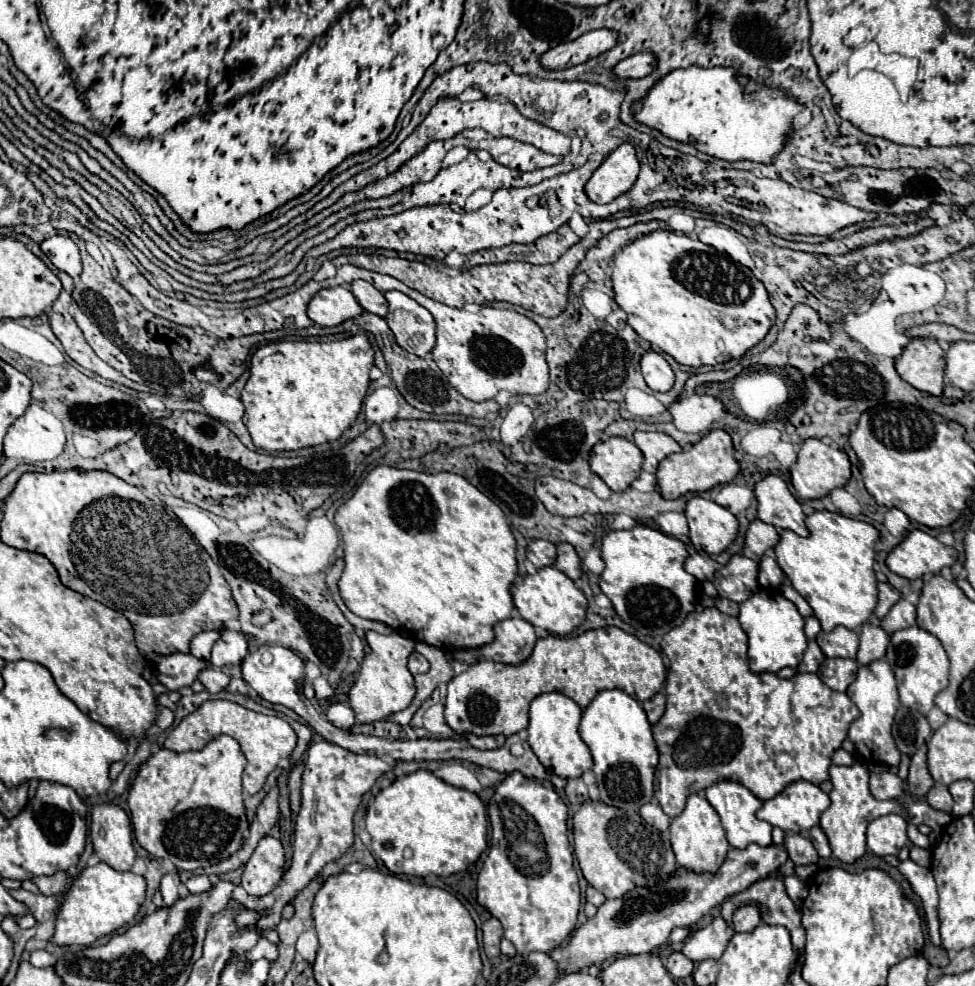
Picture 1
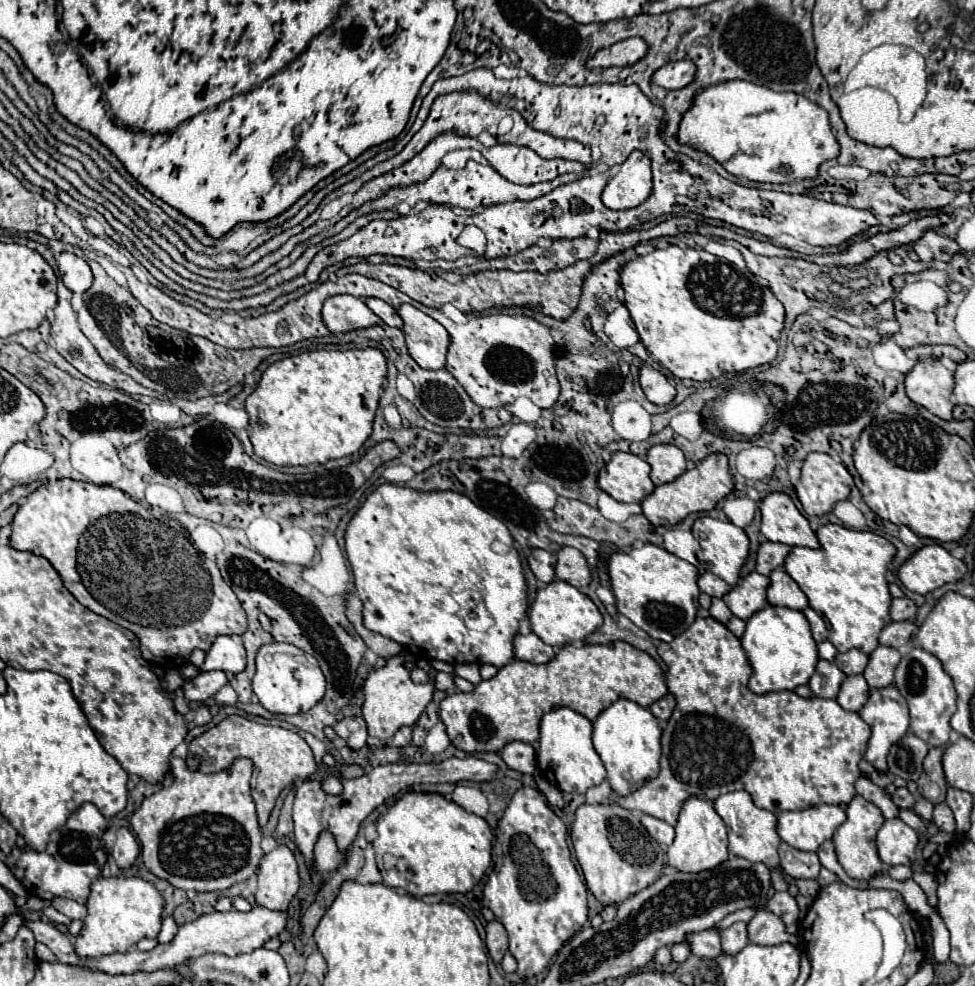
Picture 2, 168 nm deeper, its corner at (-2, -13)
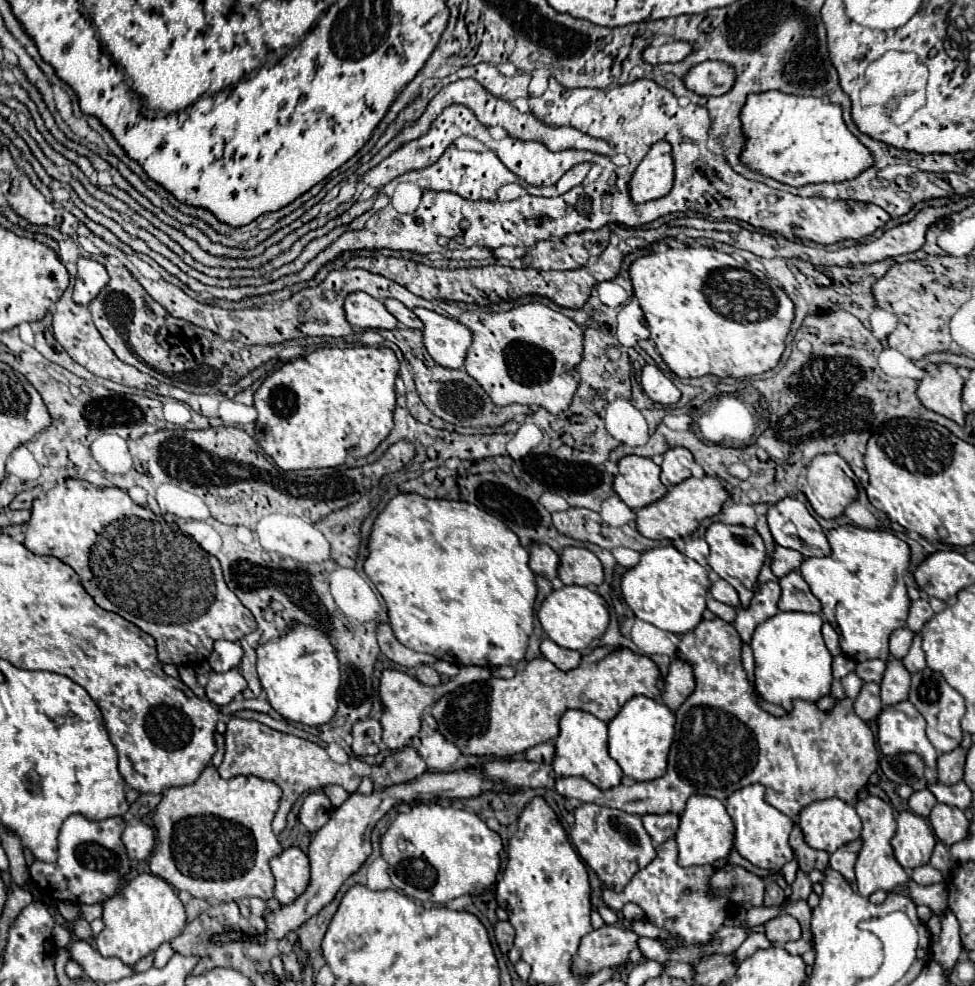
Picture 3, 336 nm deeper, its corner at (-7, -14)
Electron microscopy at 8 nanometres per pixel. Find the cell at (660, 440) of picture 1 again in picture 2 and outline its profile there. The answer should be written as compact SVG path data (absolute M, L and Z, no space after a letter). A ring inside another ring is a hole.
M656 444L648 450L646 462L650 464L652 472L650 478L656 486L676 480L686 470L686 458L682 450L670 444Z

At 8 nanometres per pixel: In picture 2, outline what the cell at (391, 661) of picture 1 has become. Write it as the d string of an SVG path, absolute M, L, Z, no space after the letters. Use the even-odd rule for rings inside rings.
M408 652L396 654L386 660L386 664L378 670L372 670L364 680L364 702L362 702L362 718L368 726L368 736L388 742L400 726L414 726L420 718L428 702L432 700L434 686L428 684L414 684L410 680L410 670L404 666L412 656Z

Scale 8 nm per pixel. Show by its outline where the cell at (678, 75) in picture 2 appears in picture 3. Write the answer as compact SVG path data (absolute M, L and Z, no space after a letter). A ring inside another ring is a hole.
M705 61L695 65L687 73L687 89L695 91L697 95L725 95L735 85L735 69L721 61Z

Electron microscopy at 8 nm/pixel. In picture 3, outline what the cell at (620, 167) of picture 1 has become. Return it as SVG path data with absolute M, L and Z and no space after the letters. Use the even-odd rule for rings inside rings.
M667 141L655 143L645 159L639 163L631 179L631 199L645 203L667 195L673 187L675 165L671 157L671 145Z

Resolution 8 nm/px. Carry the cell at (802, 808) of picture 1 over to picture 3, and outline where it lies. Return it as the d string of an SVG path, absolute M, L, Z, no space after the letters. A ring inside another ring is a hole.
M841 799L811 803L801 811L799 827L811 847L827 853L861 837L861 819L855 807Z

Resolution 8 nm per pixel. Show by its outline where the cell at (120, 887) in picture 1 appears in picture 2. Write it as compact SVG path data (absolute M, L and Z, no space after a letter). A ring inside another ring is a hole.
M96 878L90 886L86 902L86 918L78 936L74 936L74 950L80 958L96 958L114 952L124 952L130 944L142 938L156 938L160 932L164 900L160 892L142 878Z

